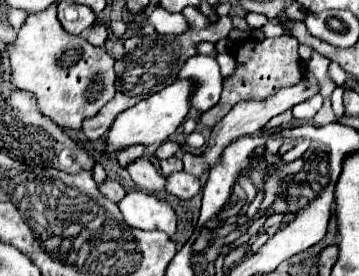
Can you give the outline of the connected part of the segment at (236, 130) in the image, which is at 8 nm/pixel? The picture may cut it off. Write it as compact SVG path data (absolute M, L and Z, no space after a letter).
M307 71L300 83L295 86L289 86L289 88L283 88L283 90L275 92L273 96L265 98L265 100L241 100L241 102L237 102L237 104L231 108L231 112L213 126L211 138L209 138L207 148L205 148L205 152L203 152L201 156L193 156L191 152L185 152L185 154L183 154L185 172L189 172L189 174L193 174L193 176L199 178L203 172L209 170L209 166L211 166L213 162L217 162L217 158L221 156L221 150L223 150L229 142L233 142L233 140L237 140L237 138L241 138L241 136L245 136L245 134L255 134L255 132L259 132L273 116L283 114L285 110L291 110L295 104L302 103L312 98L315 94L319 94L319 82L317 82L317 78Z

